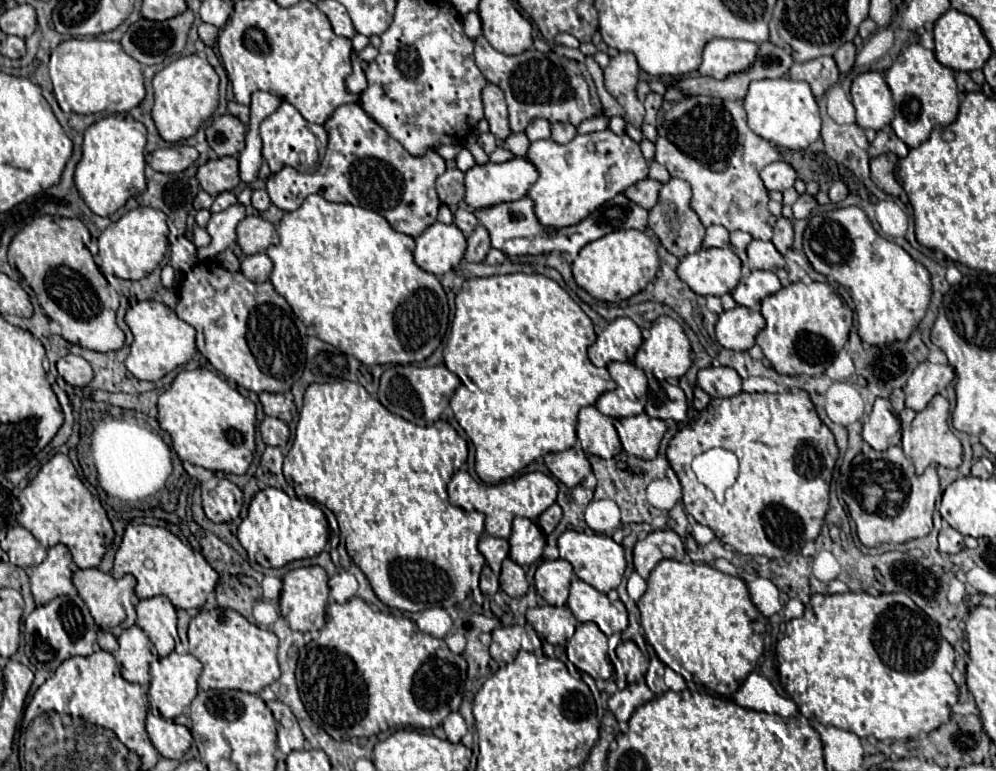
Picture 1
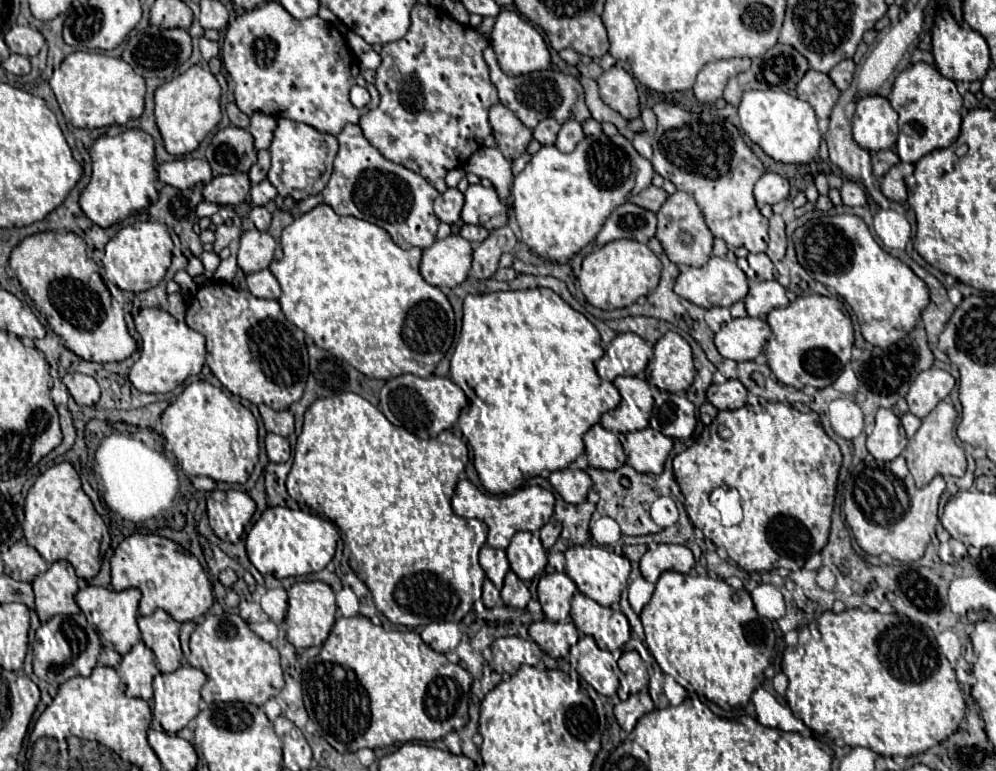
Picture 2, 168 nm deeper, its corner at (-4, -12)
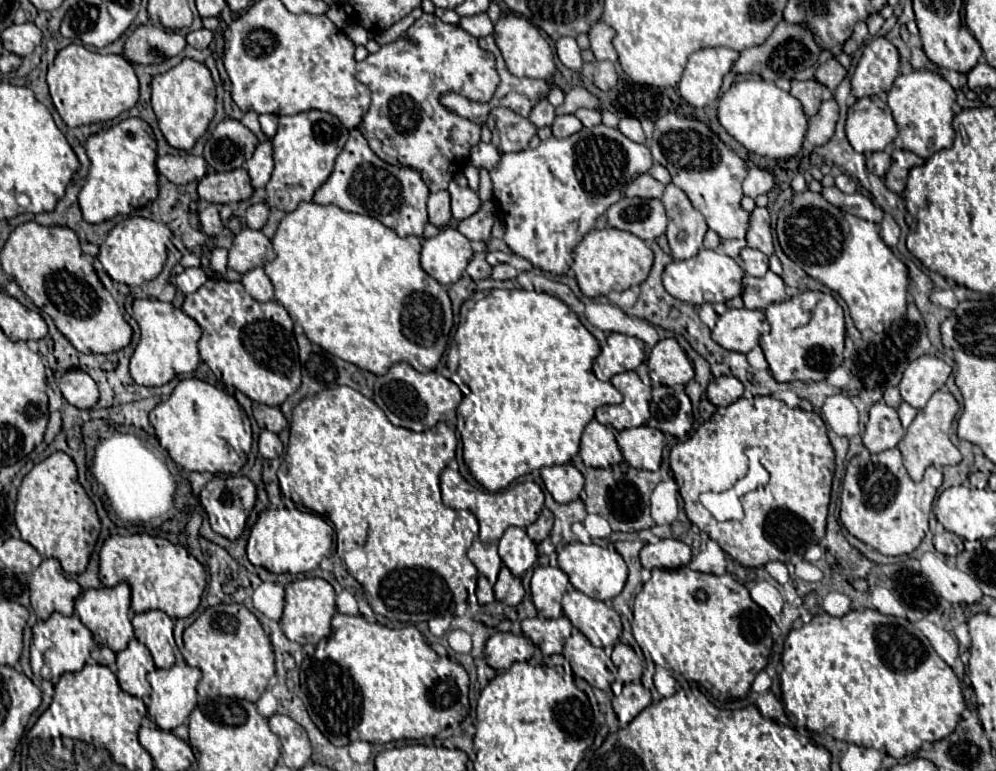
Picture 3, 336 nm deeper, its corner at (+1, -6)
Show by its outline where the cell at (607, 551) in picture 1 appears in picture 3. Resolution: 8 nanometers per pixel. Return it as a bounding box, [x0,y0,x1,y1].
[559,543,627,601]

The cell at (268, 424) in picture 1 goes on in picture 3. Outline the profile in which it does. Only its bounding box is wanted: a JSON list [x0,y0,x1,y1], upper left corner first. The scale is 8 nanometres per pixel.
[259,429,283,459]

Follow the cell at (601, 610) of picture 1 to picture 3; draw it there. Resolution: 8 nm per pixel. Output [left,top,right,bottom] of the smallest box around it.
[563,587,621,656]

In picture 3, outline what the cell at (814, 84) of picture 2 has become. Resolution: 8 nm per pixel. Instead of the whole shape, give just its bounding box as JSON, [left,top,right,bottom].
[791,79,833,117]

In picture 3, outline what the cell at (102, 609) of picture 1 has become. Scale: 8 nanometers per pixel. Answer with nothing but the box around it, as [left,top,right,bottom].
[75,583,133,653]

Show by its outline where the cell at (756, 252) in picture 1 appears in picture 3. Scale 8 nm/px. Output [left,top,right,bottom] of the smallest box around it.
[741,247,769,277]

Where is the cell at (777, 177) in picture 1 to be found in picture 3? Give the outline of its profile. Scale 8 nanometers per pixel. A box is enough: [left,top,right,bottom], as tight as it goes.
[743,167,773,197]

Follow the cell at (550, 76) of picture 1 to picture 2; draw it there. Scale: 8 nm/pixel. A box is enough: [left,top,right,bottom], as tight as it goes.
[484,45,590,129]

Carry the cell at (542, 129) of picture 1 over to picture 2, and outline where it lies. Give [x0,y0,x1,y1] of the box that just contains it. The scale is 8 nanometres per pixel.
[532,119,560,145]

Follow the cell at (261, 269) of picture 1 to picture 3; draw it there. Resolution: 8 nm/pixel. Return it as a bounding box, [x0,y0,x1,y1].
[241,267,273,301]

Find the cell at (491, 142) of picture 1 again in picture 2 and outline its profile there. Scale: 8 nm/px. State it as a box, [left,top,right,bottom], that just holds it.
[464,147,512,201]

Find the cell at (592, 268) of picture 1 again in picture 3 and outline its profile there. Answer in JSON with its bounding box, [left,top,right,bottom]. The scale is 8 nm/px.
[573,227,653,297]

